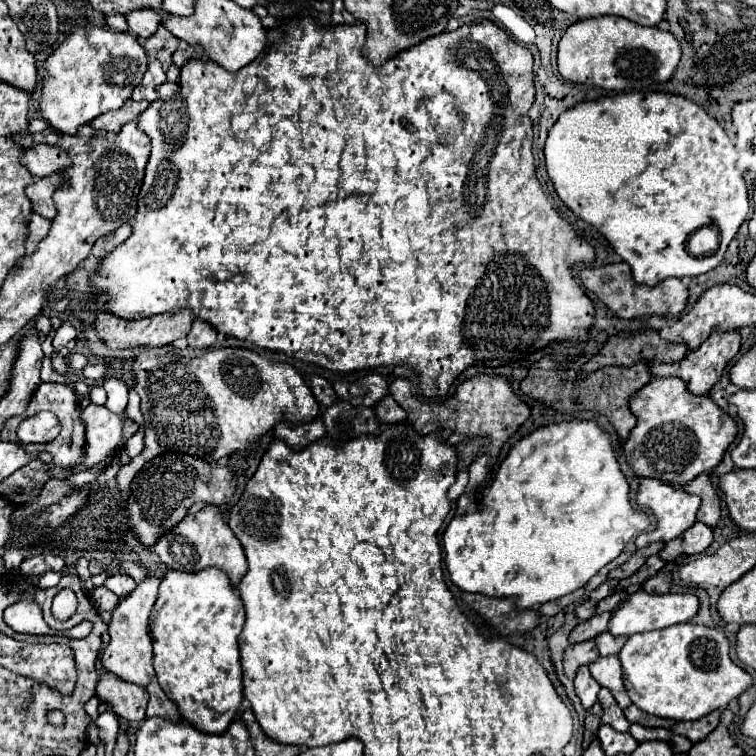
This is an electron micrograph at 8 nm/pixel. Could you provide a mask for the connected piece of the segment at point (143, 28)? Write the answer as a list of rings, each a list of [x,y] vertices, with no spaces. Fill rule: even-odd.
[[[140,9],[134,13],[126,15],[126,21],[130,25],[130,31],[140,37],[140,39],[148,39],[150,35],[156,33],[156,29],[162,23],[162,13],[158,11],[150,11],[150,9]]]

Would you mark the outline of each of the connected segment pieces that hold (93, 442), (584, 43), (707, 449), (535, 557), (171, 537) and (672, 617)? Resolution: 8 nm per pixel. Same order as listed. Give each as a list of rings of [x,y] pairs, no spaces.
[[[90,405],[82,411],[82,421],[86,425],[86,449],[84,449],[84,463],[74,469],[52,467],[54,477],[66,479],[72,473],[92,467],[100,459],[104,459],[110,451],[118,451],[118,443],[122,439],[122,423],[124,419],[106,407]]]
[[[604,15],[582,19],[566,29],[558,43],[558,71],[566,81],[594,85],[608,91],[648,91],[650,85],[666,83],[680,61],[680,43],[672,33],[660,31],[658,27],[642,27],[624,17]]]
[[[652,377],[648,385],[630,397],[630,411],[636,417],[636,427],[624,443],[628,465],[638,477],[686,485],[700,473],[712,471],[734,443],[738,427],[710,397],[694,397],[686,393],[686,383],[678,377]]]
[[[564,421],[564,423],[542,427],[530,435],[526,435],[524,439],[520,439],[510,449],[508,457],[502,461],[502,465],[494,477],[492,487],[488,487],[488,491],[484,493],[482,499],[468,501],[468,493],[464,493],[458,499],[456,515],[444,531],[444,551],[446,551],[444,563],[446,563],[446,569],[450,573],[450,579],[454,585],[458,585],[462,591],[468,591],[468,593],[482,593],[488,597],[514,597],[518,609],[534,609],[536,605],[560,599],[568,593],[584,587],[604,565],[608,565],[612,559],[616,559],[624,551],[626,543],[632,537],[638,537],[640,533],[644,533],[650,527],[648,515],[638,511],[638,509],[632,509],[628,493],[630,493],[630,487],[626,483],[626,477],[620,471],[620,465],[616,461],[614,451],[612,451],[610,435],[604,433],[594,421]]]
[[[206,505],[196,515],[186,515],[170,533],[160,537],[160,541],[154,545],[154,551],[158,553],[158,557],[168,569],[194,573],[206,567],[218,567],[228,575],[234,587],[248,571],[246,557],[242,553],[242,547],[238,545],[238,539],[234,537],[232,529],[226,525],[222,513],[214,505]]]
[[[636,591],[626,601],[622,601],[618,605],[618,609],[612,613],[610,633],[618,637],[618,635],[634,635],[634,633],[642,633],[642,631],[666,629],[676,623],[692,621],[692,617],[698,613],[698,609],[700,609],[700,601],[696,595],[690,595],[690,593],[686,593],[686,595],[674,595],[674,593],[650,595],[646,591]]]

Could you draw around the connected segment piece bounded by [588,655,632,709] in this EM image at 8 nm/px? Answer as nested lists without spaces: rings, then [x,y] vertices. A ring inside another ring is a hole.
[[[616,655],[610,657],[600,657],[598,661],[590,663],[590,673],[592,677],[606,689],[610,689],[610,693],[614,695],[614,699],[618,701],[618,705],[622,709],[626,709],[632,701],[624,689],[624,679],[622,679],[622,667],[620,667],[620,659]]]

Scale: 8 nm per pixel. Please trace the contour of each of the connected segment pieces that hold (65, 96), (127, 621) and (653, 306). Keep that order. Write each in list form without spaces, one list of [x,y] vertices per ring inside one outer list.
[[[106,27],[74,29],[72,35],[48,57],[46,79],[40,99],[40,115],[60,135],[72,135],[78,127],[98,115],[120,109],[142,81],[148,61],[144,47],[130,33],[116,33]]]
[[[144,579],[134,593],[130,593],[130,597],[124,597],[118,607],[112,613],[112,623],[110,623],[110,637],[112,641],[108,643],[108,647],[102,653],[102,667],[110,673],[114,673],[116,677],[120,677],[122,681],[146,687],[154,673],[152,667],[152,639],[150,639],[150,631],[148,631],[148,619],[150,619],[150,611],[152,605],[156,601],[158,595],[158,585],[160,579]]]
[[[618,263],[618,265],[604,265],[598,269],[584,269],[580,271],[580,281],[582,285],[596,293],[596,297],[608,305],[608,309],[618,315],[620,319],[638,319],[638,317],[648,317],[648,315],[666,315],[666,317],[676,317],[684,311],[686,301],[688,301],[688,289],[686,285],[676,279],[670,277],[654,287],[646,287],[646,285],[638,285],[632,279],[630,267],[626,263]]]

